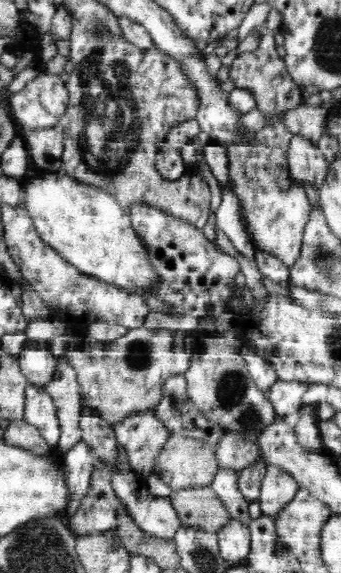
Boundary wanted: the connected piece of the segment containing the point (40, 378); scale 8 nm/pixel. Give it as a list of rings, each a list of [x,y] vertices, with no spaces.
[[[31,343],[23,349],[18,358],[28,382],[45,388],[55,381],[60,358],[51,354],[47,346],[33,347]]]

